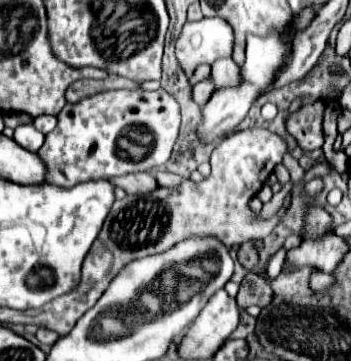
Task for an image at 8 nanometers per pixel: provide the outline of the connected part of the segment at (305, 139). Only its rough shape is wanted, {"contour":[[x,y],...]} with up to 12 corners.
{"contour":[[322,100],[304,104],[288,118],[302,150],[324,144]]}

